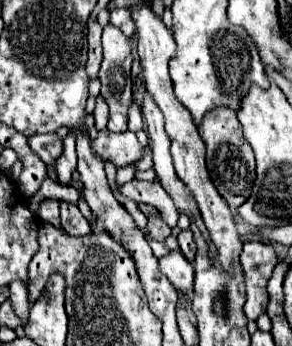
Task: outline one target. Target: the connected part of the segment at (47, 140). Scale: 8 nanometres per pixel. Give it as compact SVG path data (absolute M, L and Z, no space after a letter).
M32 135L28 139L32 151L46 163L48 167L48 175L52 177L52 181L58 181L58 175L56 175L56 159L62 155L64 151L64 145L62 145L62 139L58 135Z

